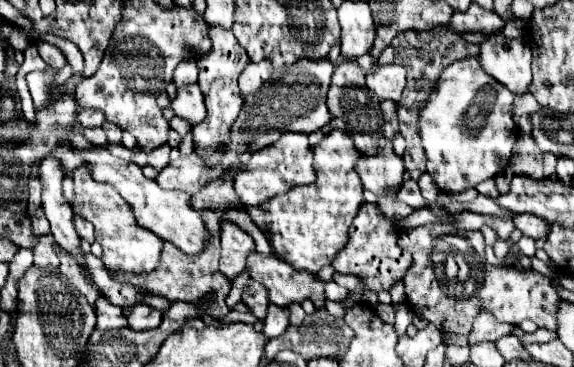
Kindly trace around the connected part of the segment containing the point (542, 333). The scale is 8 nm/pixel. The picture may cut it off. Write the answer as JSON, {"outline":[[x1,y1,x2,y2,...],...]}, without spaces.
{"outline":[[519,328,513,332,522,343,547,343,557,338,557,333,545,328,538,328,533,334,523,334]]}

